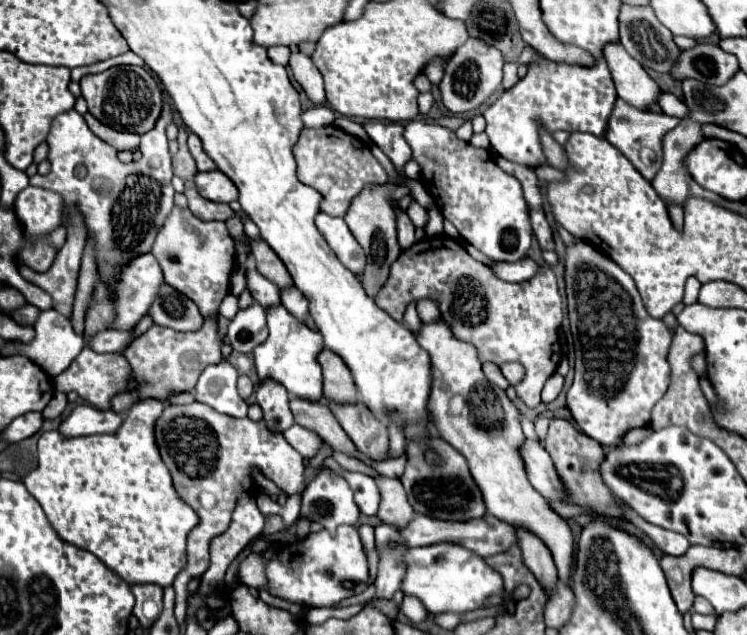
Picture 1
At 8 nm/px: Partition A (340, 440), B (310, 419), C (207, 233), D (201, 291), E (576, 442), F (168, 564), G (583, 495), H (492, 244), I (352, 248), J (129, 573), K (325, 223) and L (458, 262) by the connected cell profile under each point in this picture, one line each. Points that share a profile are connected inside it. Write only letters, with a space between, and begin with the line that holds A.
A B
C D
E G
F J
H
I K
L

